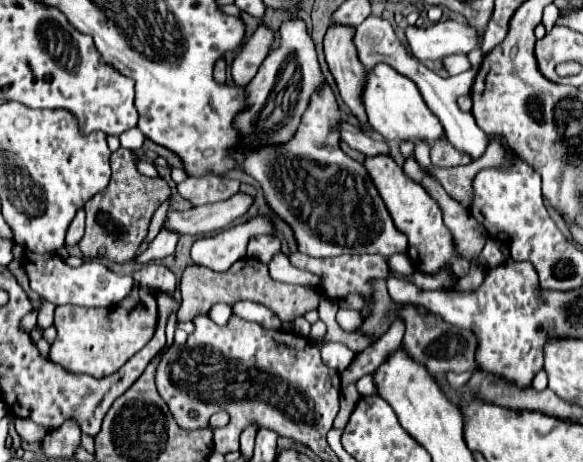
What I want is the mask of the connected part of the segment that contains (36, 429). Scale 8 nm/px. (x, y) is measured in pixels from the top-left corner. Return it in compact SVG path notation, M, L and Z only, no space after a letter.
M16 419L16 431L20 435L22 441L26 443L34 443L34 441L42 441L48 435L48 427L36 425L30 419Z

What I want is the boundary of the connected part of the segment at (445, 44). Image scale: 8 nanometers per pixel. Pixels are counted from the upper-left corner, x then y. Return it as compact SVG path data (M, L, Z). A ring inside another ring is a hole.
M452 19L432 23L430 27L406 27L408 47L420 61L442 59L456 53L470 53L482 47L482 33L466 23Z

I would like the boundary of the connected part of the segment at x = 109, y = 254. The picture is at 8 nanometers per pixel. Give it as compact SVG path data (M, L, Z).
M120 147L118 151L114 151L110 157L110 163L112 163L112 179L108 187L98 191L84 205L86 233L78 243L78 247L86 259L102 257L108 261L126 263L134 257L136 249L144 241L154 211L166 201L166 197L170 197L170 187L162 177L158 187L158 177L150 179L140 175L134 165L134 153L128 149Z

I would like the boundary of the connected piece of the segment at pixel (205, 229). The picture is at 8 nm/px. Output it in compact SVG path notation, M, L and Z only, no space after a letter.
M236 193L228 201L208 203L200 207L192 207L188 211L172 211L168 209L164 227L178 235L208 235L212 231L226 229L234 219L246 213L252 205L252 197L244 193Z

